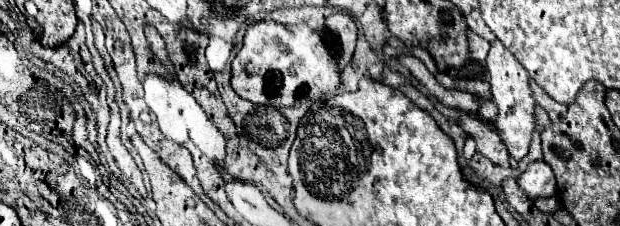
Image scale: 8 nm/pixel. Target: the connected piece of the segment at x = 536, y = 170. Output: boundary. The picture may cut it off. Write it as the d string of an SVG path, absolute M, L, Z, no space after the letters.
M545 160L531 162L527 170L519 176L519 186L529 194L531 200L553 196L557 192L553 170Z

